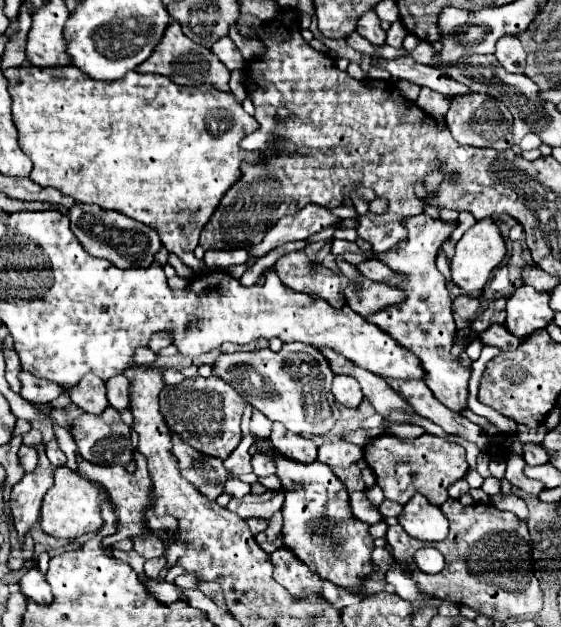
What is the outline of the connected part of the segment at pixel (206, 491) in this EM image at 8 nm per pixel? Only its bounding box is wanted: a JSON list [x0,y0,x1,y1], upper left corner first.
[170,431,226,501]

